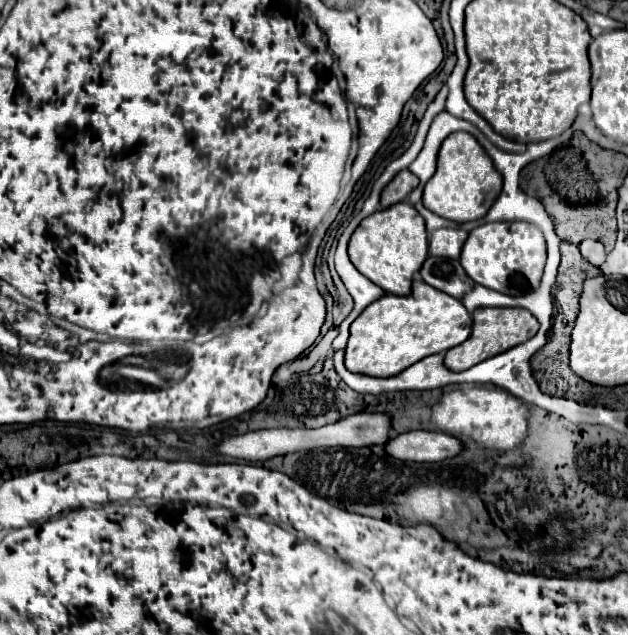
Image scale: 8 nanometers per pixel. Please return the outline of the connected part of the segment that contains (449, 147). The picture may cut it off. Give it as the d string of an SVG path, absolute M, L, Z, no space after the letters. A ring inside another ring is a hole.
M468 132L450 134L438 152L438 170L426 182L424 188L424 206L434 214L448 218L452 222L468 222L480 220L490 210L492 202L498 198L502 190L502 176L492 166L486 150L478 144L478 140Z

